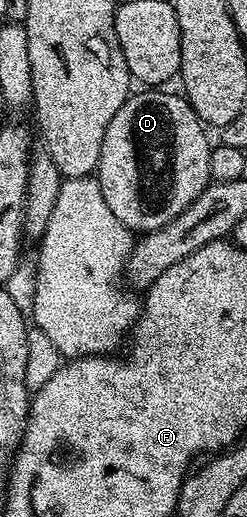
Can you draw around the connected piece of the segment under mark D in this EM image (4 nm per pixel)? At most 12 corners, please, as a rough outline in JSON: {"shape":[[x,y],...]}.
{"shape":[[128,94],[101,140],[99,191],[159,230],[211,182],[186,98]]}

